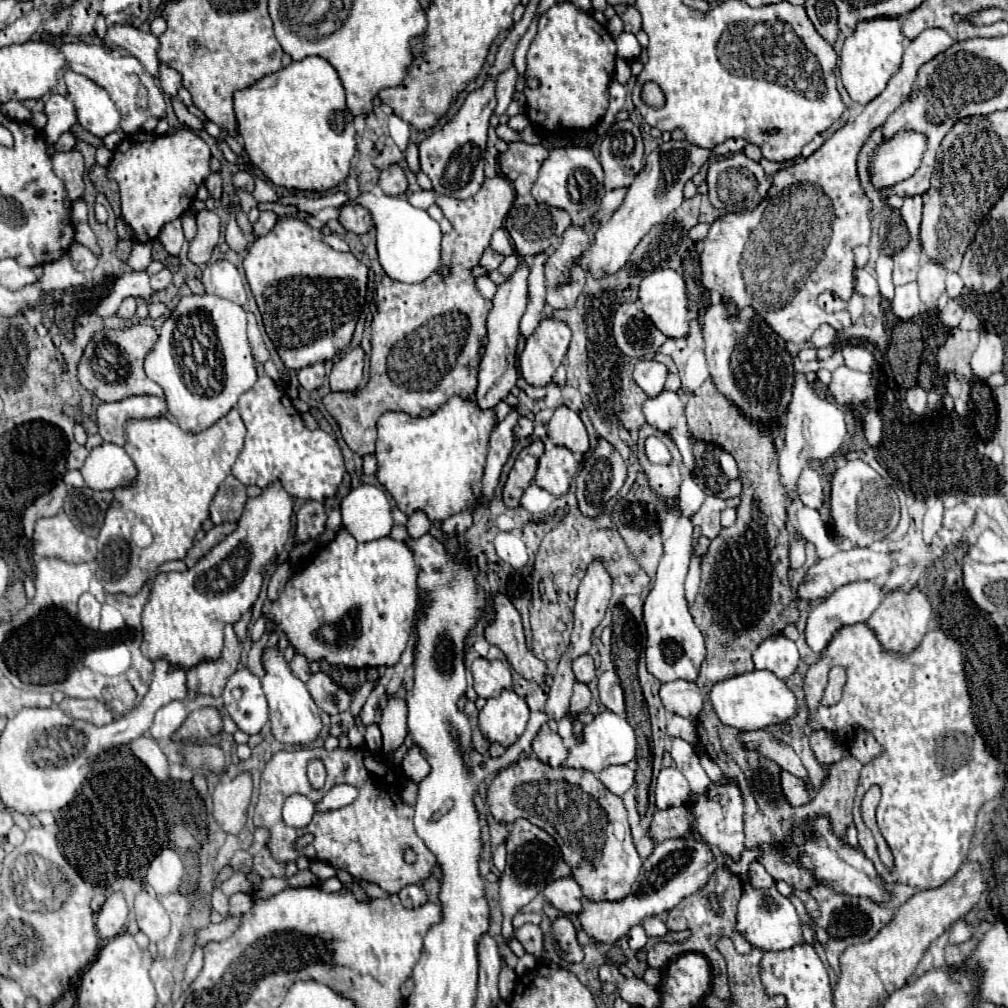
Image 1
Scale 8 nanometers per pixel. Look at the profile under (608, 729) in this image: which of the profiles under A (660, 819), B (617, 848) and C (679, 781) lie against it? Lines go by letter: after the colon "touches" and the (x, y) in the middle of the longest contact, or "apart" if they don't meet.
A: apart
B: touches (581, 768)
C: apart

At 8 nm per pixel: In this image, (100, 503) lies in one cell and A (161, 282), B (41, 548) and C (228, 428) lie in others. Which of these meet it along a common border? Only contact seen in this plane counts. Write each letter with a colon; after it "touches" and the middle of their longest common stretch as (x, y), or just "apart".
A: apart
B: touches (74, 525)
C: touches (104, 515)

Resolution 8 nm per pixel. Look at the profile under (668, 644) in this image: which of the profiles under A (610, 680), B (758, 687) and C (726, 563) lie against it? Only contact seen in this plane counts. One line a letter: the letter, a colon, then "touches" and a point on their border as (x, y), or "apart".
A: apart
B: apart
C: touches (692, 618)

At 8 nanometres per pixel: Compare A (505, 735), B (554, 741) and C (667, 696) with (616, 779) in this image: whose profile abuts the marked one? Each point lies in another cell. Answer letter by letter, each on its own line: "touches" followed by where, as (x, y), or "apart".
A: apart
B: apart
C: apart

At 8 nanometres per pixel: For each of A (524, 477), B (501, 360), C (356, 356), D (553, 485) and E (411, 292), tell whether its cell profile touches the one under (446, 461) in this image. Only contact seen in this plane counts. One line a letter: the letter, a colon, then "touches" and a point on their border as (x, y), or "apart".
A: apart
B: touches (478, 407)
C: apart
D: apart
E: touches (412, 416)

